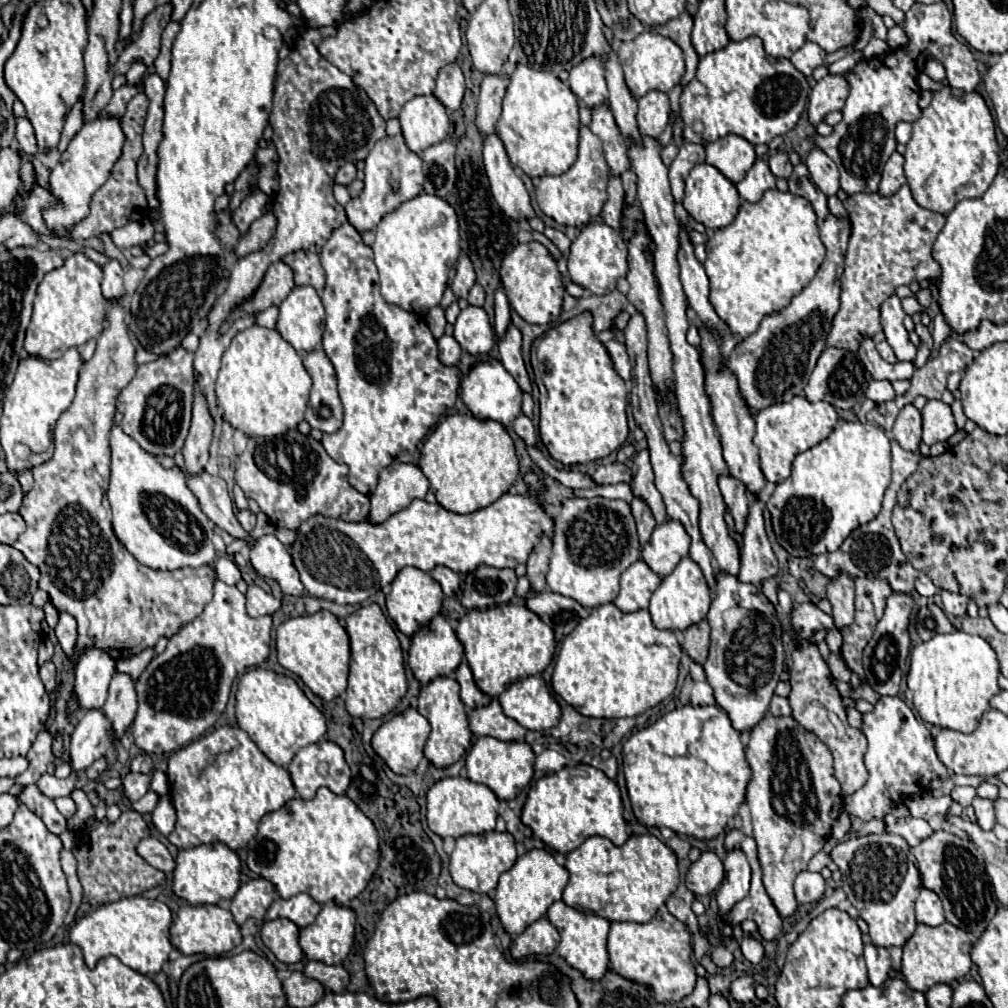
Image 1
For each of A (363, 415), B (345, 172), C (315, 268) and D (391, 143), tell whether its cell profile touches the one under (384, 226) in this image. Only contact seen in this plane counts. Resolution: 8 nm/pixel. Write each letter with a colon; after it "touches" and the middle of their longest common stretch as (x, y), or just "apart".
A: touches (380, 288)
B: apart
C: apart
D: touches (395, 207)

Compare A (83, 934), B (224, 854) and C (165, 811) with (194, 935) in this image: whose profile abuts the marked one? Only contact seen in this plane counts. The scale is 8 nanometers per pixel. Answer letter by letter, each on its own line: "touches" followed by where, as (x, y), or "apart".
A: touches (169, 931)
B: touches (200, 904)
C: apart

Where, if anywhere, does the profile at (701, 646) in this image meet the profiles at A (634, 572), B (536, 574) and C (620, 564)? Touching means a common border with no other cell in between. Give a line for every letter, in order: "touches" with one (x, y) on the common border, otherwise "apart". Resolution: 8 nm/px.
A: apart
B: apart
C: apart

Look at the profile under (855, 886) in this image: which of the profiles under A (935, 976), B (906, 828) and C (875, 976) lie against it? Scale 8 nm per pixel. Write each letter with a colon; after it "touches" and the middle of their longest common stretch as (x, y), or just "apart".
A: touches (910, 936)
B: touches (900, 836)
C: touches (876, 945)

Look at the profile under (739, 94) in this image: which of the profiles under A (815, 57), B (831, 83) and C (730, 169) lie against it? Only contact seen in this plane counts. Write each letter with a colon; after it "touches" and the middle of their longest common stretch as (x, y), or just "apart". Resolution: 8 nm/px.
A: touches (797, 68)
B: touches (808, 99)
C: touches (735, 134)

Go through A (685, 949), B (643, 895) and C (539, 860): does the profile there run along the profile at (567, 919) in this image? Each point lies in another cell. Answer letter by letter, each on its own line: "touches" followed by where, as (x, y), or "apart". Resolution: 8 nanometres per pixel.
A: touches (607, 947)
B: touches (586, 909)
C: touches (551, 904)

